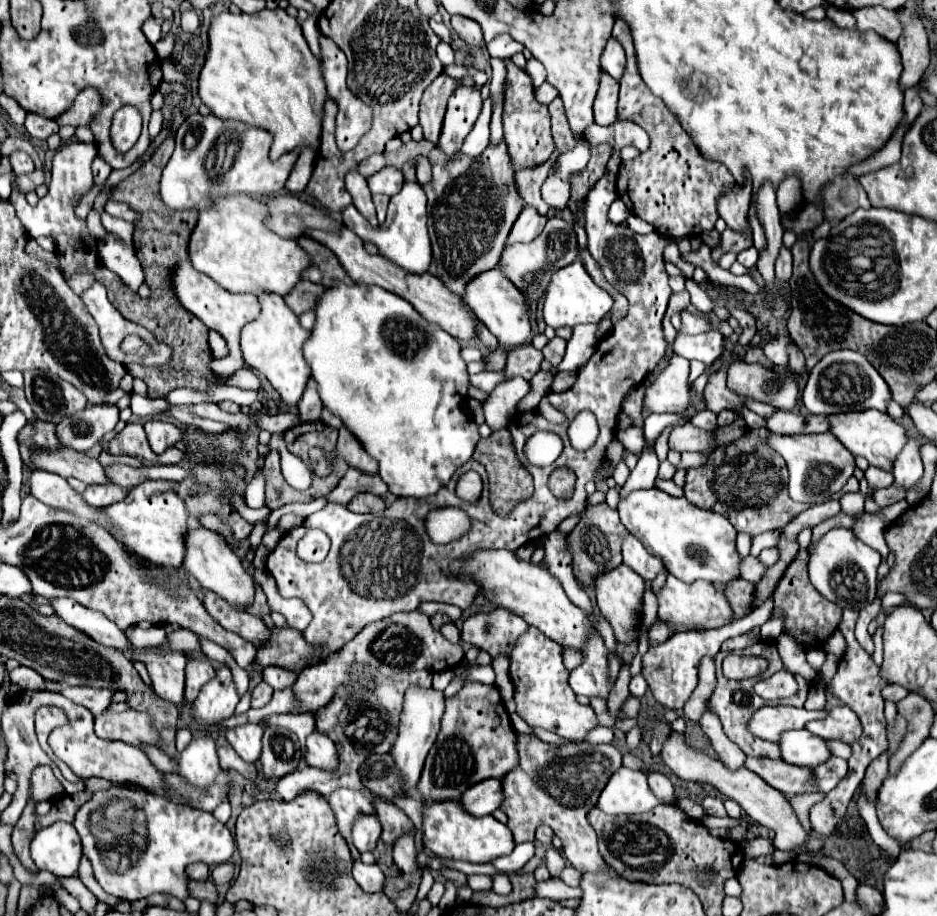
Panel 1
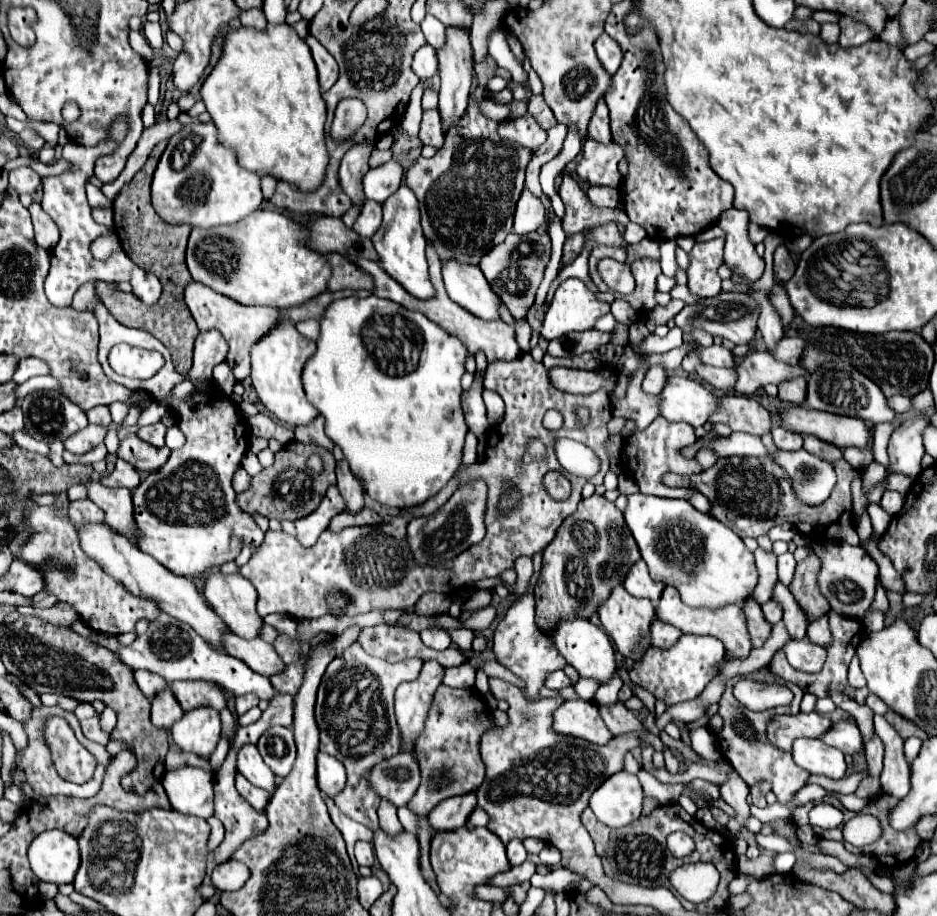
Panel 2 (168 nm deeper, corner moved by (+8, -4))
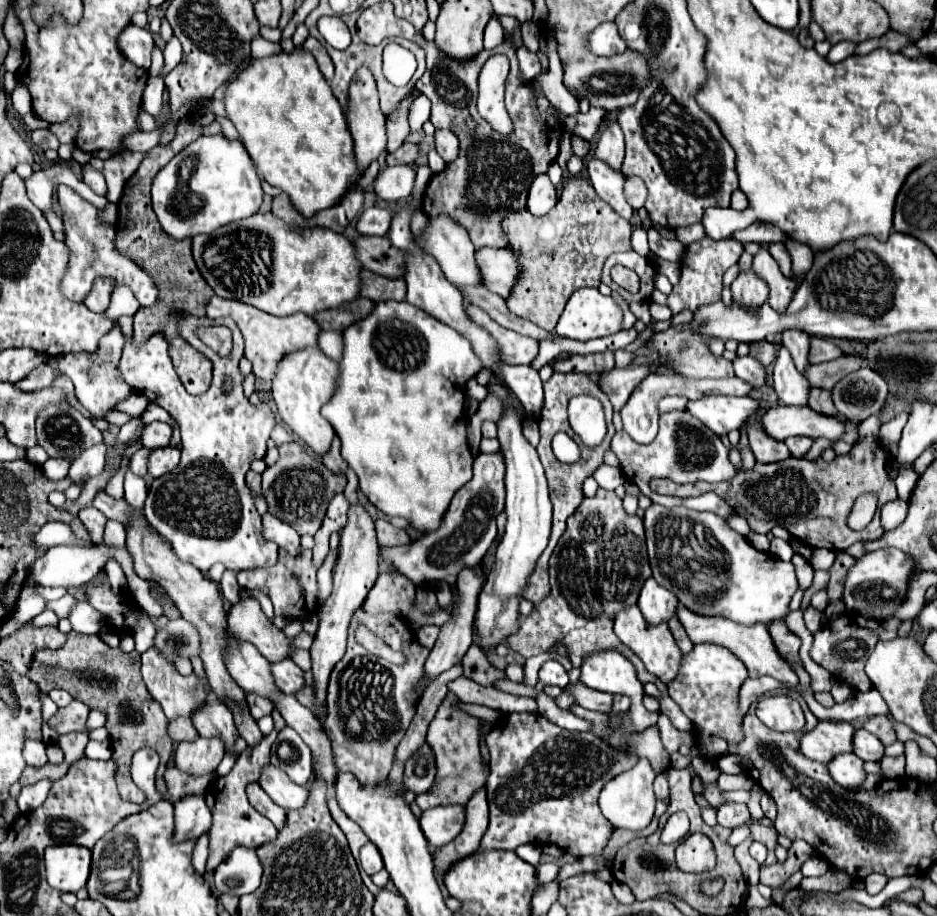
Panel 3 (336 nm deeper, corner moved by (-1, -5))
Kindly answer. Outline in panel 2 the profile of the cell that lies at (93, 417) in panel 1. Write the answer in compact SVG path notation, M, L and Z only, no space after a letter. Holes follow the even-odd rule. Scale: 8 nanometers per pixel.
M87 425L85 429L73 433L71 437L65 439L65 449L69 449L71 453L87 453L89 449L97 447L99 443L103 443L107 435L107 427L103 425Z

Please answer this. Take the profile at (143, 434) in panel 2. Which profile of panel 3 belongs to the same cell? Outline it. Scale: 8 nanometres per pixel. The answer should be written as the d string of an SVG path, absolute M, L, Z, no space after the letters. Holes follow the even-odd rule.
M150 422L144 426L140 442L146 448L164 448L172 438L172 428L162 422Z

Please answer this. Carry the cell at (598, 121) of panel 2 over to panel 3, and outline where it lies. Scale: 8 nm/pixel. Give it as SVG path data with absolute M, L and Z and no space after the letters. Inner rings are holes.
M610 120L606 124L604 132L600 134L594 158L606 162L614 170L620 170L622 160L624 160L624 136L622 136L622 130L616 120Z

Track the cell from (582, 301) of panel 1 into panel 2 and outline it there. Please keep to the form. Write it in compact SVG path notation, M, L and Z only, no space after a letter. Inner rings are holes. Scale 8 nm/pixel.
M581 279L561 281L545 313L541 335L551 341L571 331L593 329L595 319L607 311L609 303L599 301Z

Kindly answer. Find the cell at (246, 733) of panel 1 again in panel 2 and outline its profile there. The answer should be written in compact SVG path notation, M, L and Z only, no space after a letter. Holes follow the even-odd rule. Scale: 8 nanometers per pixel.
M247 743L237 751L237 769L253 785L267 789L269 793L275 789L275 775L263 763L263 759L261 759L261 755L253 743Z

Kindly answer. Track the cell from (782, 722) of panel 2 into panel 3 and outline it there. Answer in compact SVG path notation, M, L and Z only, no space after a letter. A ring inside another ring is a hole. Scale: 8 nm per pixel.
M822 720L812 732L802 736L800 750L810 760L828 764L838 754L852 752L852 736L854 736L852 724Z

